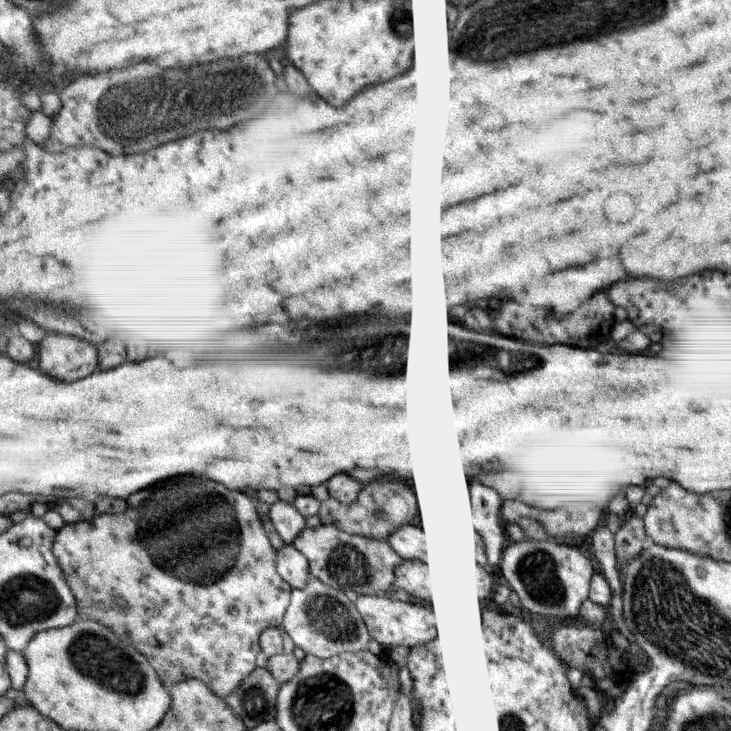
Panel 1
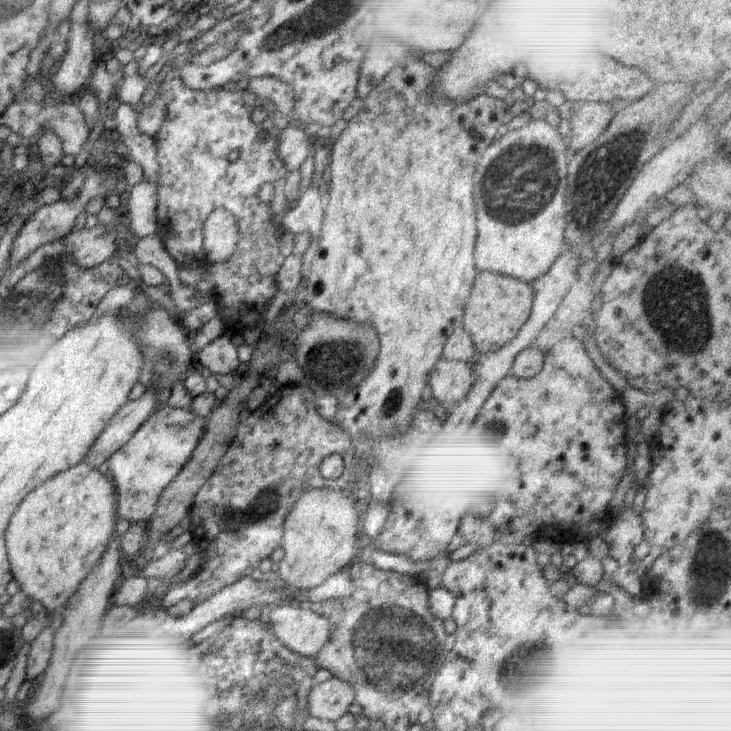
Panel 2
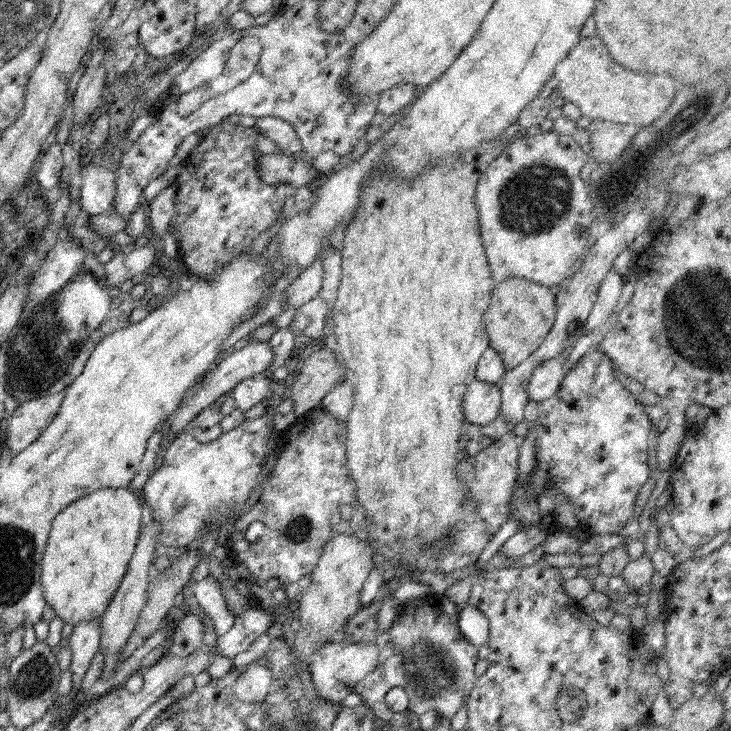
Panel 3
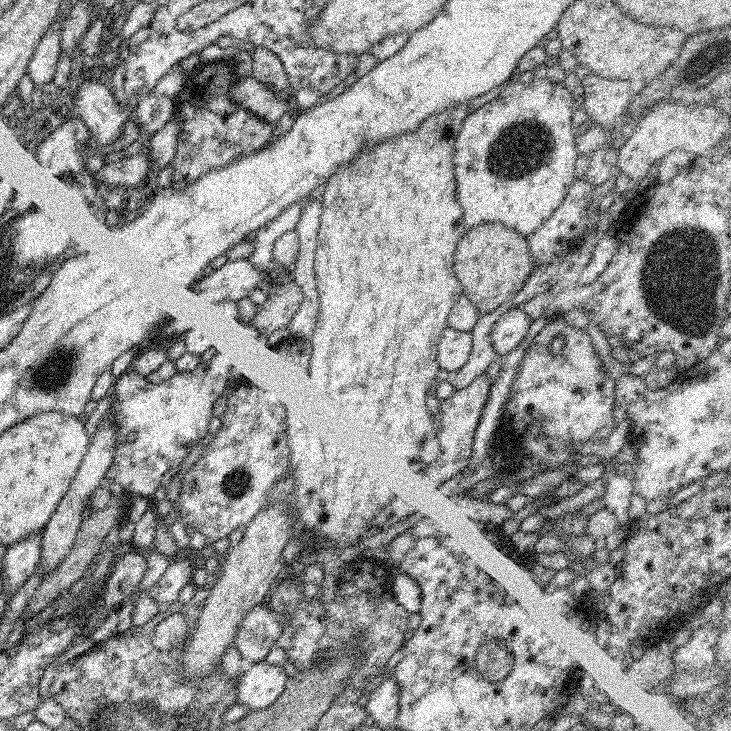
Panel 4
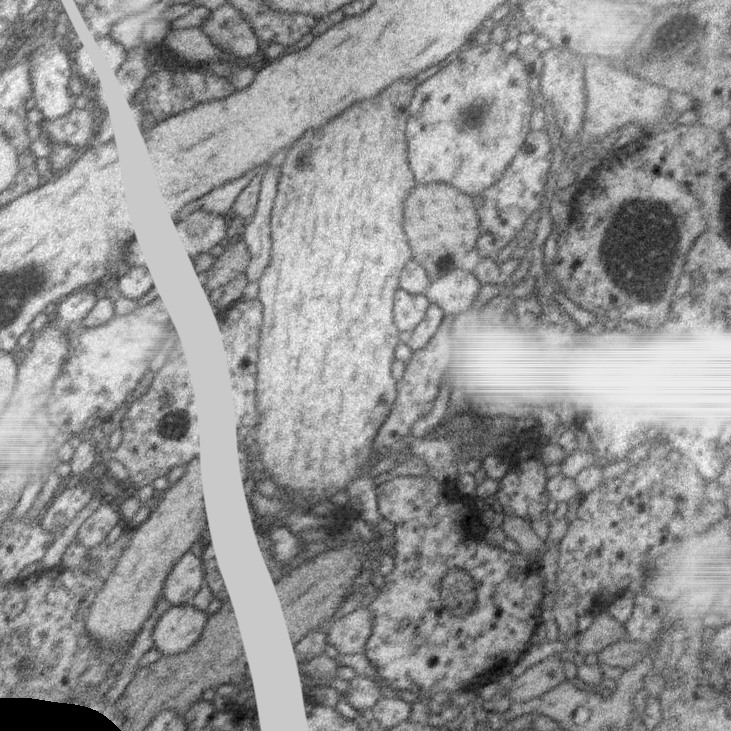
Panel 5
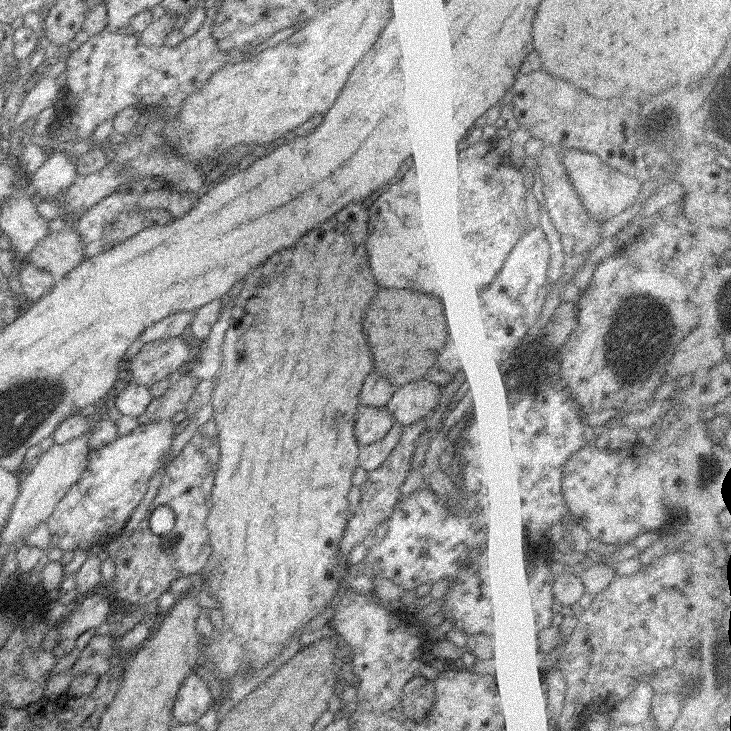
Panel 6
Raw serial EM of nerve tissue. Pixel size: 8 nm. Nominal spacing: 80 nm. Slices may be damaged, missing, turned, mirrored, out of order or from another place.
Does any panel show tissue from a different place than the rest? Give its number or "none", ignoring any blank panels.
1

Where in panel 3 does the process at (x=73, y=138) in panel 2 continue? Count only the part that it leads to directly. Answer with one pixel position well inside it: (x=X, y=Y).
(x=97, y=185)

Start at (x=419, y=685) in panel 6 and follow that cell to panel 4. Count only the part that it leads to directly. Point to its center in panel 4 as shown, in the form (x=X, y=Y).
(x=493, y=660)

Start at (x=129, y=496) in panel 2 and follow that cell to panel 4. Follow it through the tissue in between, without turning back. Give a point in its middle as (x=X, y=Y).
(x=157, y=426)

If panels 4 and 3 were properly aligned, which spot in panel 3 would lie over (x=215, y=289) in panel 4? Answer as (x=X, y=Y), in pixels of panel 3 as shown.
(x=243, y=366)

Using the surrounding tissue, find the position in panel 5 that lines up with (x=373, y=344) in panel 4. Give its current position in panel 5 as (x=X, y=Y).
(x=325, y=304)

